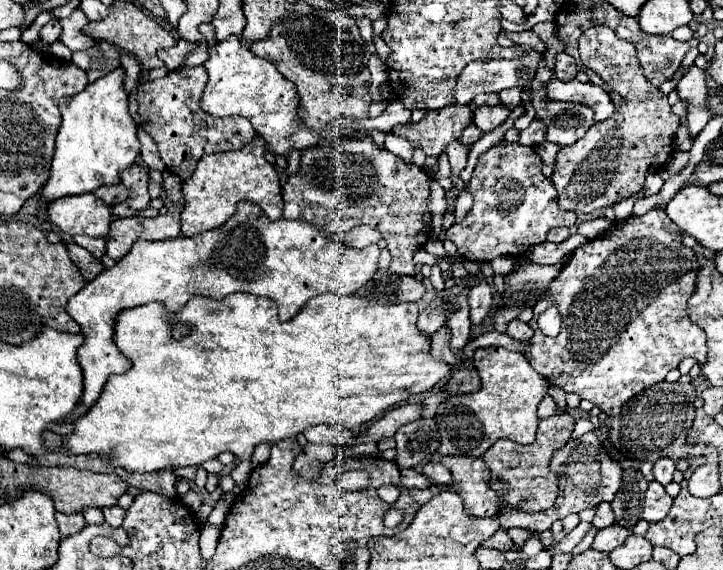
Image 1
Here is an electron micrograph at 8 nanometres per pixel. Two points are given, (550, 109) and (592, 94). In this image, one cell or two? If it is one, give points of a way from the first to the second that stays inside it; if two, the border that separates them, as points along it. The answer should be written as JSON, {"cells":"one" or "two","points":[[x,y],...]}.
{"cells":"two","points":[[547,84],[546,92],[551,100],[574,102],[575,104],[589,106],[590,109],[593,109],[596,123]]}

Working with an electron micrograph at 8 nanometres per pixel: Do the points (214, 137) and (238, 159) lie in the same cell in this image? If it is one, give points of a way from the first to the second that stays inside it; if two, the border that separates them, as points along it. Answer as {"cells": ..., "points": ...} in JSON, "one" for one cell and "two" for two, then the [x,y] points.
{"cells":"two","points":[[182,181],[188,180],[193,175],[196,165],[203,156],[240,150],[258,135]]}

